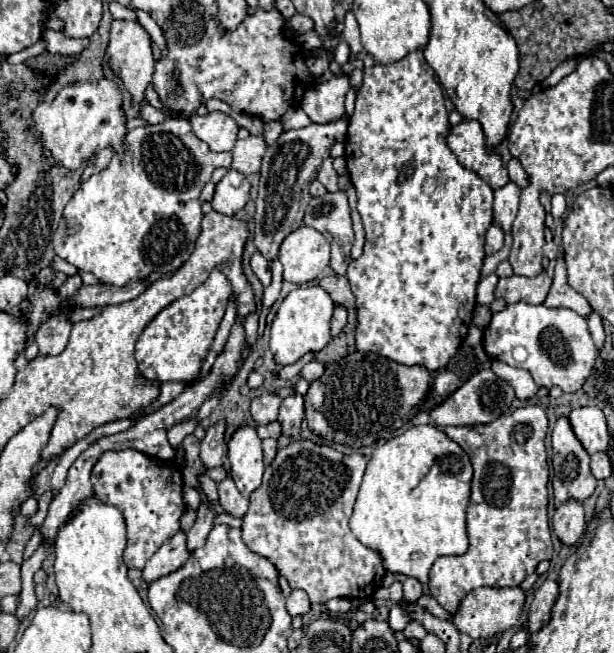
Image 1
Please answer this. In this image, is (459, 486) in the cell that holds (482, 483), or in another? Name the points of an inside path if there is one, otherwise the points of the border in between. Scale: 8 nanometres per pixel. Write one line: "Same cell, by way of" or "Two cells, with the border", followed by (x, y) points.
Two cells, with the border (469, 540), (466, 523), (467, 508), (470, 504), (471, 482), (473, 479), (472, 462), (466, 451), (446, 434)

